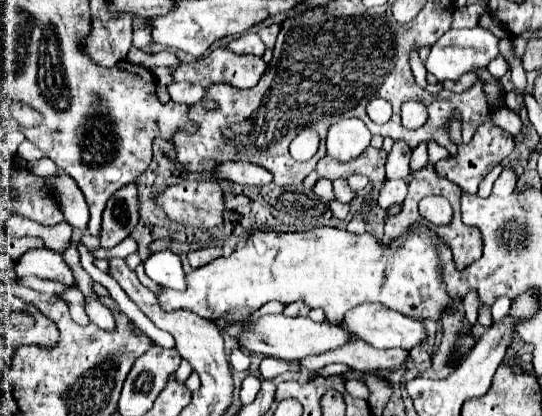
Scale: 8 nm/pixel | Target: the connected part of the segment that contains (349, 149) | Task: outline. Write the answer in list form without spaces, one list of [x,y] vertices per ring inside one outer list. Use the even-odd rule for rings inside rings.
[[[346,118],[330,126],[326,148],[328,154],[340,162],[348,162],[358,158],[370,146],[372,134],[358,118]]]

